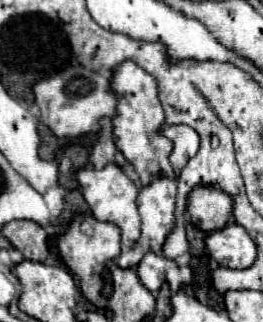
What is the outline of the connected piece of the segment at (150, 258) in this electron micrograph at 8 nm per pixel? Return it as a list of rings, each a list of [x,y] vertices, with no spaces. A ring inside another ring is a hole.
[[[152,251],[144,255],[140,265],[136,267],[136,273],[138,273],[140,283],[152,295],[158,293],[158,289],[162,287],[164,281],[168,281],[172,293],[176,293],[182,283],[190,283],[192,281],[192,271],[188,267],[180,269],[170,259],[164,259],[164,257],[160,257],[160,255],[152,253]]]

